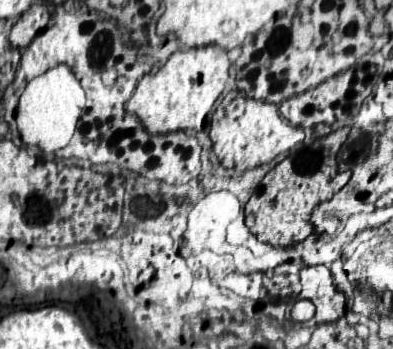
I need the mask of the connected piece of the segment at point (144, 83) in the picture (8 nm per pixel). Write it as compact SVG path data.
M202 46L192 50L174 52L156 74L146 74L134 88L132 98L126 102L126 110L136 114L140 124L150 134L168 134L176 130L194 128L200 130L206 114L212 110L216 98L228 80L230 60L220 46Z

